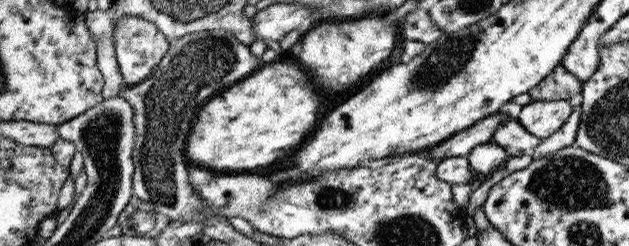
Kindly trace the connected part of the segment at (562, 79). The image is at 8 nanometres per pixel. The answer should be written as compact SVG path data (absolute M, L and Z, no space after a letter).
M559 64L538 86L529 90L532 101L571 101L582 92L582 83Z

